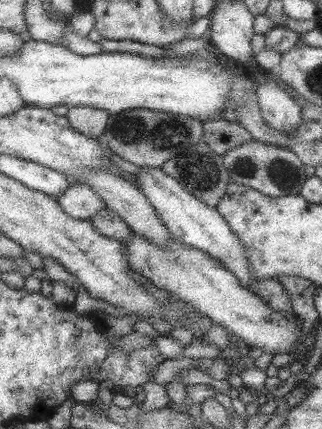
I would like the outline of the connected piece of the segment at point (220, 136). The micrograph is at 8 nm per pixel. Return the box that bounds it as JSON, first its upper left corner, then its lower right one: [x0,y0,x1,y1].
[204,118,252,155]

